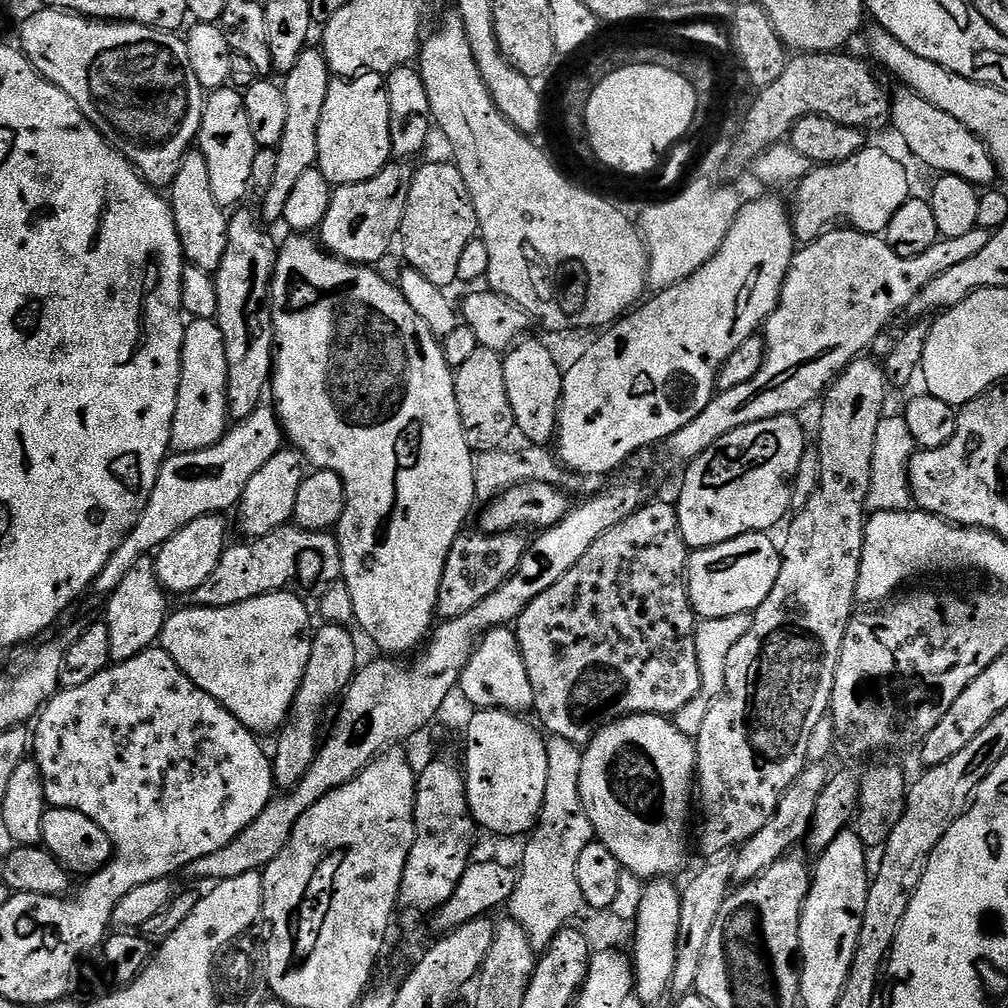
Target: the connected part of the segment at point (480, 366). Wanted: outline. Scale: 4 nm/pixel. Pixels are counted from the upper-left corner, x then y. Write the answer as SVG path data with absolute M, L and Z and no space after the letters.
M479 348L467 362L454 372L454 398L458 402L458 418L462 418L462 430L466 434L466 442L473 453L494 452L507 441L514 422L514 410L510 410L510 398L506 395L506 370L504 358L493 348Z

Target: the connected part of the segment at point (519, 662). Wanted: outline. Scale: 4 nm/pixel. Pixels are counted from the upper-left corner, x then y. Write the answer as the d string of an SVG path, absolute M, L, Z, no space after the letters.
M511 627L491 628L480 637L462 670L458 692L459 695L464 695L476 710L500 708L504 712L517 714L533 711L534 686L530 686L530 674L526 674L526 662Z

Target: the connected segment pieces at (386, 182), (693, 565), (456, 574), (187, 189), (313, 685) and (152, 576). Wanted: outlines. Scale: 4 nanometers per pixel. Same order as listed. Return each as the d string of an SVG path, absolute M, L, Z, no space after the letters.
M389 162L374 178L357 184L339 185L332 193L330 210L318 229L318 240L327 251L351 264L375 266L393 251L414 175L404 162Z
M751 532L718 546L697 548L689 555L688 593L700 620L730 618L730 614L743 612L754 614L770 598L780 569L780 548L772 538L762 532Z
M465 530L454 542L442 574L442 586L438 590L436 611L441 621L453 620L478 606L482 598L490 598L494 590L505 584L518 570L529 541L523 540L519 531L481 532Z
M190 150L184 155L182 166L178 166L178 174L170 185L171 192L172 213L185 261L202 271L215 274L220 269L222 254L226 254L230 216L218 202L214 202L214 194L210 190L210 170L199 150Z
M321 623L315 629L304 681L294 698L288 719L275 737L276 753L273 751L270 756L272 779L277 789L296 788L298 782L306 778L306 770L310 770L322 740L320 723L324 720L323 712L327 710L331 700L339 701L343 697L349 684L356 677L358 663L356 664L356 640L352 637L352 630L343 624L326 623Z
M151 555L143 556L130 566L126 578L107 597L102 622L110 630L110 654L113 661L129 660L142 654L159 641L164 624L170 615L169 593L158 582L156 566Z

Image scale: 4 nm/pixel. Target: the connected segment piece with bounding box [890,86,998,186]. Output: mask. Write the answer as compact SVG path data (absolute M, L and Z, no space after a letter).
M900 86L897 89L897 92L893 91L890 96L890 125L892 124L893 130L900 135L901 142L908 147L908 152L914 159L921 160L928 168L933 168L936 174L957 176L977 186L995 185L992 183L998 180L996 164L992 161L992 154L983 140L979 140L970 129L962 126L962 122L958 122L958 118L946 114L946 110L938 110L938 106L926 102L926 98L922 98L911 88Z

